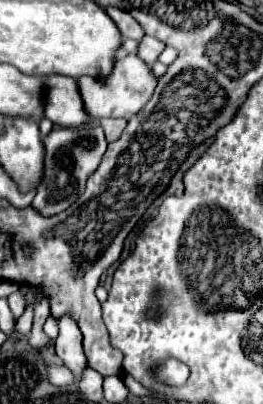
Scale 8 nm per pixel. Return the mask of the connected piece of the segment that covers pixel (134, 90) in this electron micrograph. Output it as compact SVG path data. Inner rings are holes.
M136 54L114 58L112 72L106 78L90 78L90 76L78 78L78 90L84 102L84 110L90 118L98 118L98 120L100 118L122 118L124 114L136 114L150 100L154 86L156 86L156 78Z

